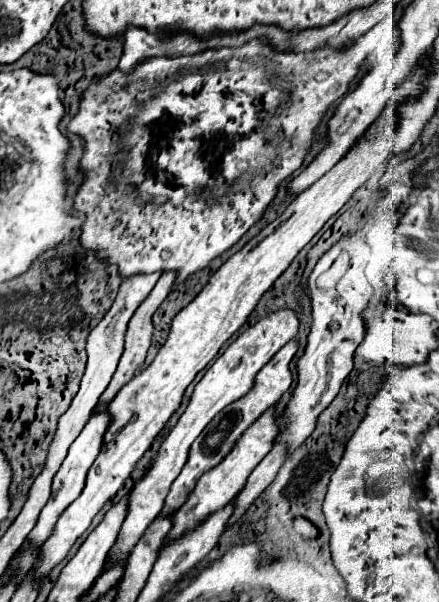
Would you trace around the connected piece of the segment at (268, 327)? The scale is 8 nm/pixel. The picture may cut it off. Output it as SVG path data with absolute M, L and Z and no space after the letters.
M289 309L277 311L267 315L265 319L257 321L253 327L249 327L245 333L241 333L223 355L219 355L215 359L215 363L205 371L203 379L195 385L195 391L191 395L191 401L185 409L185 413L179 417L177 425L171 429L171 433L165 437L165 441L161 443L153 465L145 471L145 475L135 483L135 487L129 493L129 505L127 505L127 517L123 521L123 527L119 529L117 535L117 543L113 545L111 553L107 553L107 561L105 567L111 567L111 563L127 563L127 555L133 551L135 543L143 537L143 531L151 525L151 519L155 519L155 515L161 513L167 491L171 487L171 483L177 479L179 471L183 469L185 461L187 461L187 451L191 447L191 443L195 441L195 437L199 437L199 433L205 429L205 425L221 411L225 409L229 403L241 399L243 395L247 395L251 391L251 387L255 385L255 377L257 373L273 359L273 355L287 345L291 339L295 339L297 335L297 315Z

